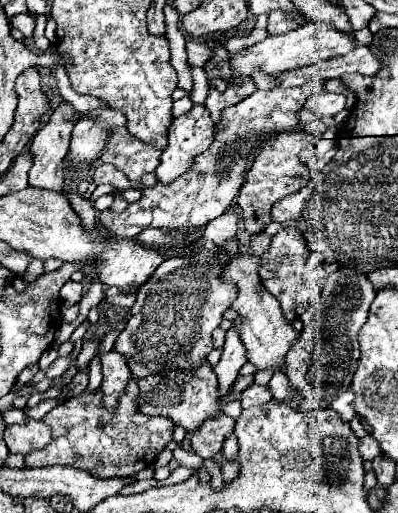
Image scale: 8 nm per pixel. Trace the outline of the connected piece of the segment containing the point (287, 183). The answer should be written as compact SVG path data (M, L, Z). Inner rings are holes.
M295 130L295 132L273 134L273 138L267 144L263 144L263 148L259 150L257 158L253 160L253 166L247 172L245 184L237 196L237 204L245 218L245 230L249 234L259 234L271 222L269 212L271 212L273 202L297 192L309 180L307 164L299 162L299 152L303 148L311 146L313 142L315 142L315 138L311 134L307 134L305 130Z

